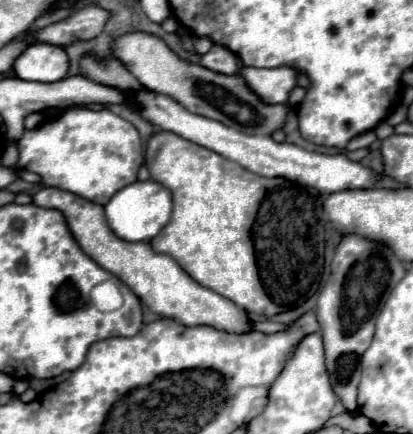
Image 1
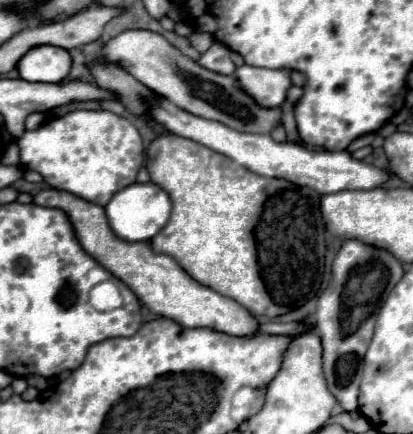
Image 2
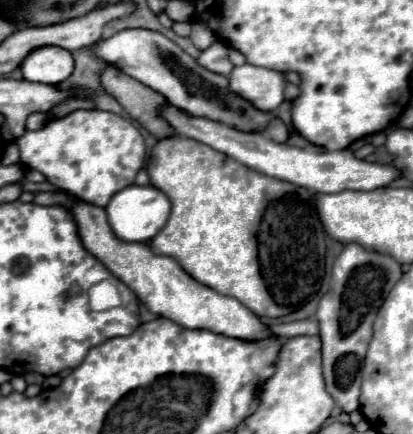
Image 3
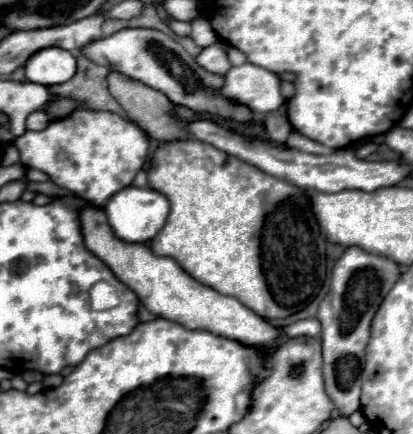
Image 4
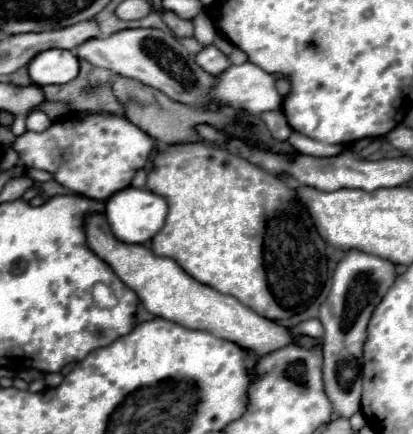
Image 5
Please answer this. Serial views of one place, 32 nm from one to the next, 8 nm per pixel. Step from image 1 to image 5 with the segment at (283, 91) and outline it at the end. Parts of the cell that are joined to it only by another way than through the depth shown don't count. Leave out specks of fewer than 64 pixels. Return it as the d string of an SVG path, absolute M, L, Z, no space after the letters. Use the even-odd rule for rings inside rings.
M252 62L230 66L220 74L216 96L232 108L244 108L250 114L280 110L282 96L276 90L276 78Z

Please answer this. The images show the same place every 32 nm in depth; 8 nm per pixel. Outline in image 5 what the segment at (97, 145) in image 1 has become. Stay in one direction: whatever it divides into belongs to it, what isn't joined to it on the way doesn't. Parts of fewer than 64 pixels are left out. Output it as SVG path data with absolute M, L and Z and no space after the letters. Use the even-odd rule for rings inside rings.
M74 114L72 118L52 122L44 132L24 132L12 146L26 168L46 170L64 188L90 200L106 202L106 198L130 186L136 170L146 164L154 140L122 116Z

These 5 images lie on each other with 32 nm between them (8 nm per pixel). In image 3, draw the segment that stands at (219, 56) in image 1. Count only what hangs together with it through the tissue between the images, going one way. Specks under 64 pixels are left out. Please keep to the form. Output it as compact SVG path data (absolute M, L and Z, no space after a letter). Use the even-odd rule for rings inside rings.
M214 42L208 50L204 50L198 58L198 64L208 68L210 72L224 74L224 76L228 76L234 68L228 58L228 46L224 42Z

